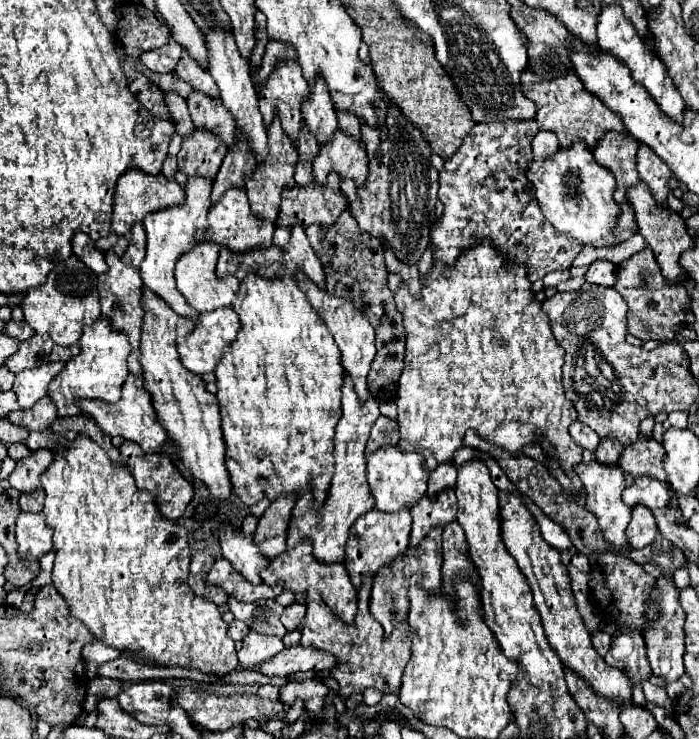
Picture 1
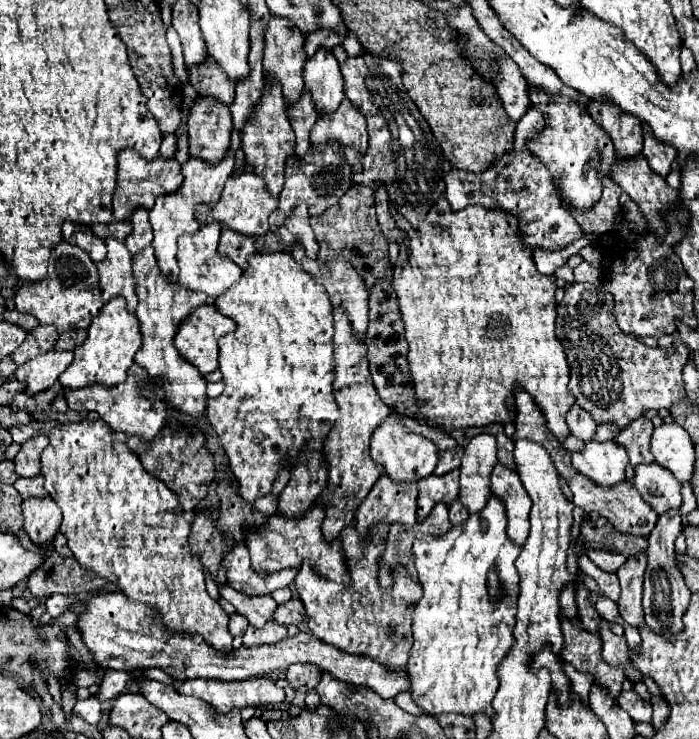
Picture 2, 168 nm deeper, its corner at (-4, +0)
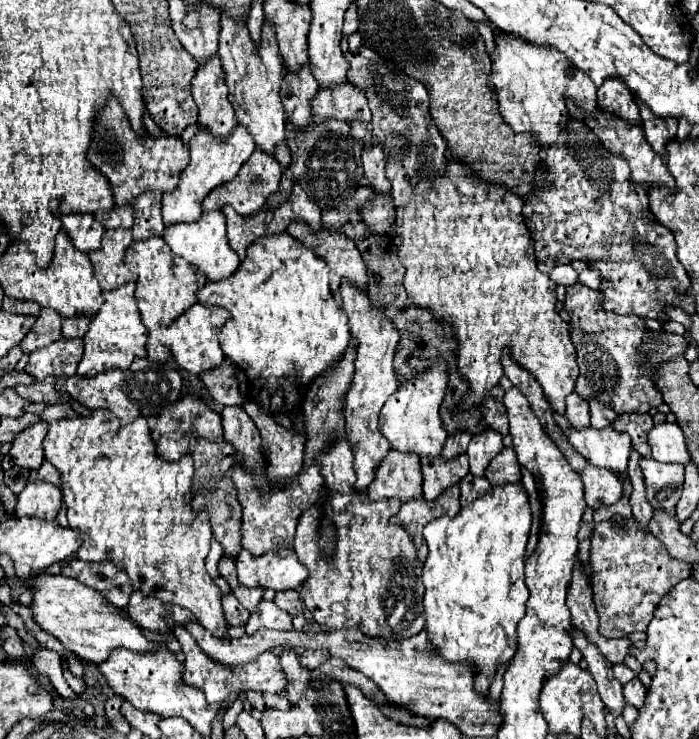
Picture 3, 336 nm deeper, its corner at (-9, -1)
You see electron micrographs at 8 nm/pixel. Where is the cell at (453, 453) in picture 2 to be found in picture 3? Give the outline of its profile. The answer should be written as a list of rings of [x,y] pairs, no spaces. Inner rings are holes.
[[[456,432],[456,434],[450,434],[448,440],[446,440],[446,444],[444,444],[444,448],[442,448],[442,456],[454,458],[454,456],[466,452],[470,438],[472,438],[470,432]]]

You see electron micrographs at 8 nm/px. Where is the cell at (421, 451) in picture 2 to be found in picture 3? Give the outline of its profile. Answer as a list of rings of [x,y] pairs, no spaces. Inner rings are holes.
[[[438,360],[430,364],[420,376],[414,376],[400,384],[400,388],[386,400],[380,412],[380,432],[388,438],[390,446],[400,452],[414,452],[418,456],[440,456],[448,432],[440,420],[440,404],[448,386],[448,366]]]

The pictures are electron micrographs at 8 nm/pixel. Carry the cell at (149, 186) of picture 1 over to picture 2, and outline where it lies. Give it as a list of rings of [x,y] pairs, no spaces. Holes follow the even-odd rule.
[[[133,149],[119,153],[119,171],[117,171],[117,189],[113,195],[113,219],[125,221],[133,215],[135,209],[151,209],[155,199],[167,193],[173,193],[181,187],[183,175],[181,167],[175,159],[165,159],[157,155],[157,159],[143,159],[141,155],[135,155]]]

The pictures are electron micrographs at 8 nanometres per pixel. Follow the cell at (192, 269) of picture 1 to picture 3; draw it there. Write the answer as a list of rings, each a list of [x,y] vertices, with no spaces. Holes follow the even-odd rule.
[[[222,210],[204,212],[200,216],[200,220],[196,220],[194,224],[170,224],[170,228],[164,228],[162,238],[174,250],[174,254],[182,256],[192,266],[196,266],[200,272],[204,272],[210,282],[218,282],[218,280],[232,276],[240,264],[238,254],[228,244],[226,218],[224,218]]]

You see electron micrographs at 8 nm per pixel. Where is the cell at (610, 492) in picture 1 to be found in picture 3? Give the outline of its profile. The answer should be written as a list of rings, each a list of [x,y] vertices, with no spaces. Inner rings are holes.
[[[592,426],[568,428],[566,438],[590,464],[612,472],[626,472],[630,456],[630,436],[626,432],[616,432],[612,426],[602,430]]]

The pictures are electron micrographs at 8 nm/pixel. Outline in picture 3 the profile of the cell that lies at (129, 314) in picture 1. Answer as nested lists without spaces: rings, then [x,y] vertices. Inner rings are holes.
[[[114,228],[106,230],[102,238],[102,248],[88,252],[88,258],[94,266],[94,274],[102,286],[102,290],[108,290],[108,278],[112,278],[112,288],[118,288],[126,282],[134,282],[136,276],[130,272],[124,264],[124,252],[130,246],[132,236],[130,230]]]

